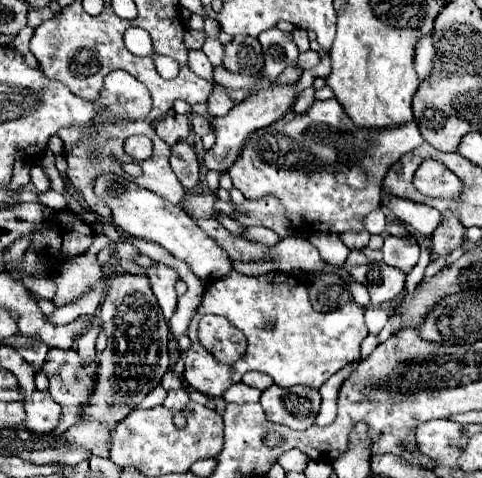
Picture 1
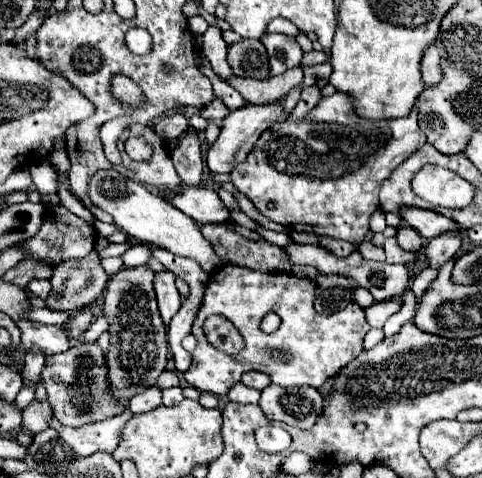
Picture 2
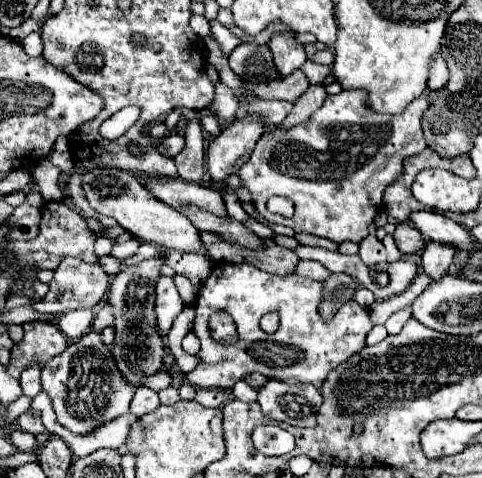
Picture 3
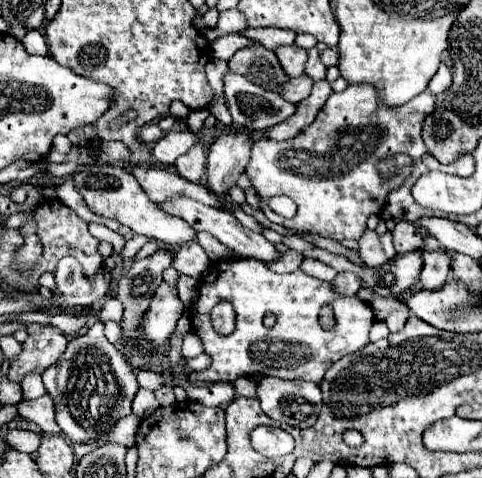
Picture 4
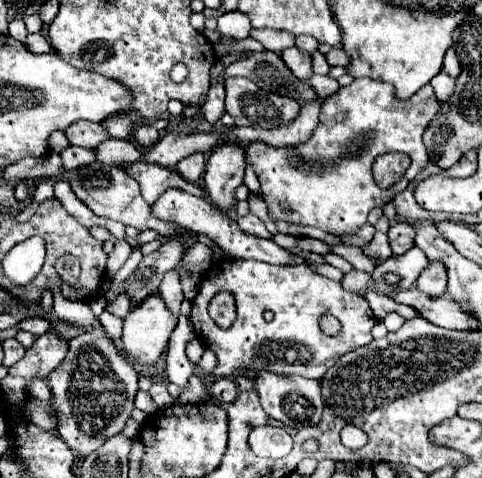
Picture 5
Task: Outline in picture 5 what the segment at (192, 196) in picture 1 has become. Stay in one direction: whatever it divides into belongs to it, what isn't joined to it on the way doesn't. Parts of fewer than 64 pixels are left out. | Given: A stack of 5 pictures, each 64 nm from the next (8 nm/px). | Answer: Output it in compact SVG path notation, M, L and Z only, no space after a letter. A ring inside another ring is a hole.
M134 162L130 166L126 166L126 172L138 180L140 184L140 190L142 190L142 196L146 200L150 200L150 204L154 204L162 192L166 192L168 188L180 188L180 190L188 190L192 192L194 196L200 196L204 198L206 192L192 184L192 182L186 182L178 172L174 170L168 170L164 166L158 166L158 164L150 164L150 162Z

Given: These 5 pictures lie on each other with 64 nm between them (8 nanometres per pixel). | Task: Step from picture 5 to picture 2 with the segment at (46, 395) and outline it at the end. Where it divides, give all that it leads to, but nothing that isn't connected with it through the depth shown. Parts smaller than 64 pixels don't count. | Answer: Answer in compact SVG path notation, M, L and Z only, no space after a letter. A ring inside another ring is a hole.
M28 352L28 356L24 356L24 380L30 388L36 388L44 360L42 352Z

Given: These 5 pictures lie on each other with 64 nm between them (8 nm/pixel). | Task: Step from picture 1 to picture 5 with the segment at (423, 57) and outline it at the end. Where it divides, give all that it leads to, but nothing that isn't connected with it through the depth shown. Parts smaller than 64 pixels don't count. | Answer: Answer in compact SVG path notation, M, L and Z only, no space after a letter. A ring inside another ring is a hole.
M438 72L438 74L432 78L430 86L434 88L436 98L438 98L440 102L444 102L444 100L448 100L448 96L450 96L452 90L454 90L454 80L452 80L446 72Z

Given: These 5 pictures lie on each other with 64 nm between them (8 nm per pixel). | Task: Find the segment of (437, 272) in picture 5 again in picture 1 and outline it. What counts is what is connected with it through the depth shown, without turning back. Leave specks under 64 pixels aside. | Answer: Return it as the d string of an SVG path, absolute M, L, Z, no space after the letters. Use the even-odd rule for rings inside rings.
M442 212L440 226L432 234L432 252L438 256L450 254L456 246L464 242L464 226L460 218L456 218L452 212Z

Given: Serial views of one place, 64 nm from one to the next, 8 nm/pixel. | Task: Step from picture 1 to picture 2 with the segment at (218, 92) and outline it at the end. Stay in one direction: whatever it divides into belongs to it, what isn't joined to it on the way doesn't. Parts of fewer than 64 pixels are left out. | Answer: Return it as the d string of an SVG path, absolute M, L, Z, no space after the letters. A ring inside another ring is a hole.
M214 98L212 104L208 104L202 112L200 112L206 120L222 120L224 116L228 116L228 108L224 106L224 102L220 98Z

